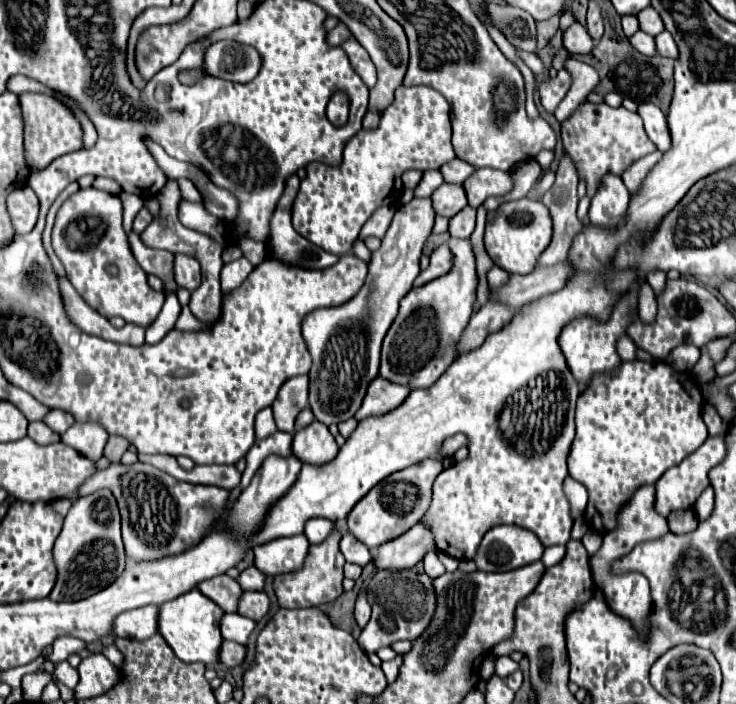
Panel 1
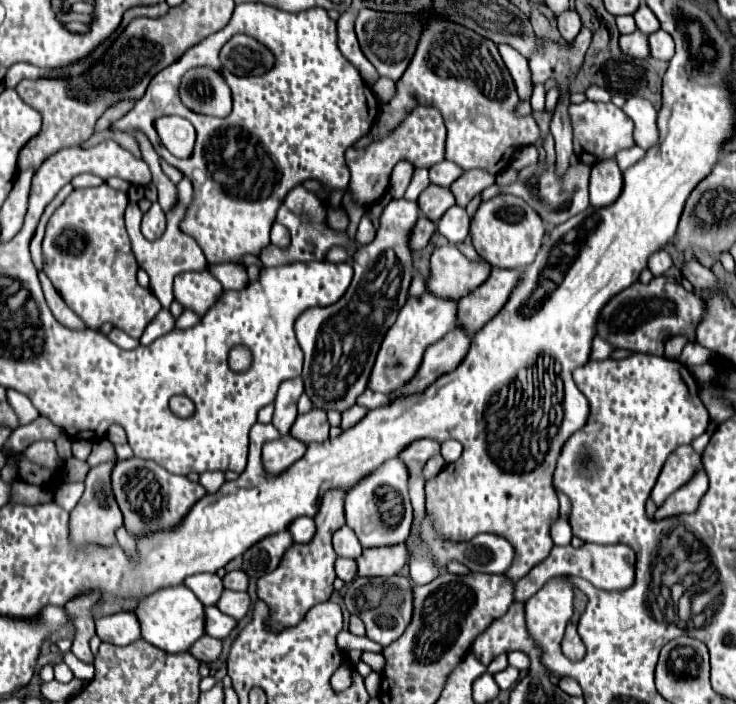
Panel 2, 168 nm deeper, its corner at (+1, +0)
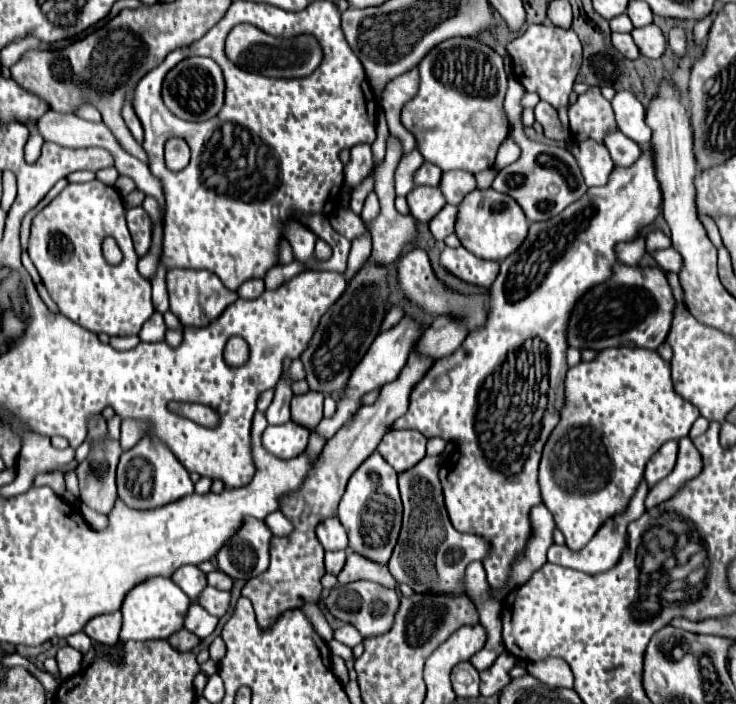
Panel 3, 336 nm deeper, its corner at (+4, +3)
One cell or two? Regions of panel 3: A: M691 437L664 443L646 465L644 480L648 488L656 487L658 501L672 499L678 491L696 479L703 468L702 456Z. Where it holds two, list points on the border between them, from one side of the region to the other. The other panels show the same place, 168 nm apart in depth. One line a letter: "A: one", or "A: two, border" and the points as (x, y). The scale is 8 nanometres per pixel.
A: two, border (679, 440), (675, 464), (671, 472), (658, 483)

